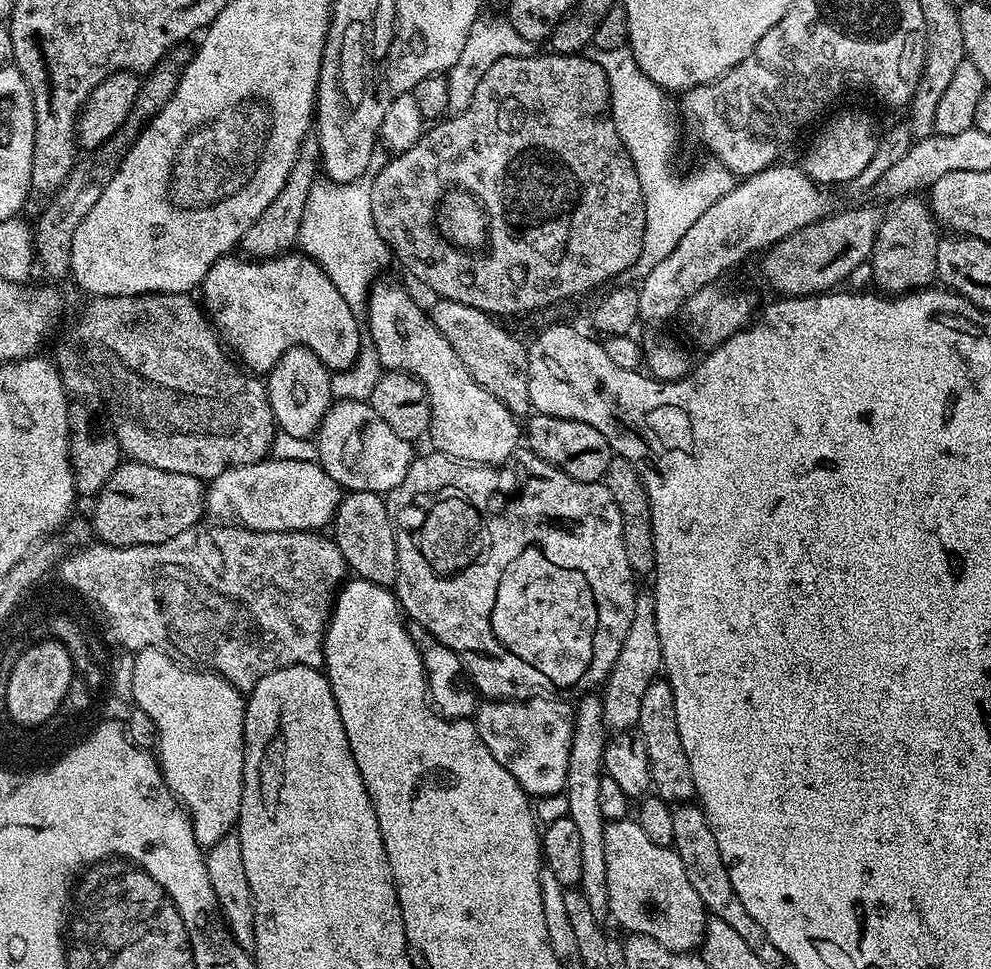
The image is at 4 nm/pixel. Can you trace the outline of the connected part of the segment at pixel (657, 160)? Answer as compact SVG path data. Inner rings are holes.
M627 46L618 50L602 50L598 53L598 63L608 79L610 86L610 106L618 138L626 146L638 174L638 182L644 195L646 210L646 230L644 248L638 254L634 265L637 277L642 278L682 242L682 234L718 202L738 182L727 166L715 158L708 158L701 168L693 170L689 176L676 176L672 169L672 159L676 156L676 147L680 144L680 128L672 117L672 108L668 105L669 93L660 88L634 62L634 54Z

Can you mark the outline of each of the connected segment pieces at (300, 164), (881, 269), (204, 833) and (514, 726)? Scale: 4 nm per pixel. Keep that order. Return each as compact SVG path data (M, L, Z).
M309 134L305 136L298 150L298 158L294 166L290 166L290 174L282 190L278 190L278 195L270 201L270 206L266 206L266 210L262 210L258 218L254 218L254 226L250 226L250 230L246 230L246 234L240 239L238 248L245 257L254 260L271 260L297 247L298 230L302 226L302 210L306 210L306 198L310 198L310 190L318 179L319 168L320 143L316 135Z
M918 194L901 197L890 210L887 209L880 223L874 250L869 256L868 270L872 272L873 285L885 295L920 291L929 287L937 277L938 225L931 205L921 198Z
M143 648L131 660L131 703L150 714L157 728L154 748L158 753L160 773L173 796L188 809L200 847L205 850L212 848L220 838L235 829L240 819L244 785L245 697L216 673L181 666L157 648Z
M533 698L527 702L488 700L477 707L474 723L494 758L514 774L523 792L536 798L565 791L573 713L573 705L564 698Z

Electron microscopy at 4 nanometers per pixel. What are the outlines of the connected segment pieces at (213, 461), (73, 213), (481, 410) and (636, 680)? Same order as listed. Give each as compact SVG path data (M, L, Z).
M154 292L138 296L98 296L89 299L89 304L84 308L84 317L73 326L68 341L57 350L54 363L60 370L65 392L76 398L80 398L83 392L97 392L100 395L100 400L108 411L108 420L112 423L111 431L120 445L121 453L129 461L145 463L164 471L194 475L200 481L211 482L215 476L226 470L243 464L256 464L265 459L272 452L272 442L278 433L278 425L268 401L265 381L259 375L249 374L243 367L233 363L216 329L212 327L212 321L208 319L203 307L197 301L195 304L192 298L182 292Z
M121 130L91 154L81 155L66 178L66 182L57 192L52 193L50 199L45 203L49 204L41 210L40 217L34 220L35 263L38 265L38 272L41 272L42 275L49 276L52 280L60 280L63 276L69 275L72 267L70 254L74 242L74 230L78 230L82 218L86 218L86 214L90 214L94 202L98 202L98 198L102 198L102 190L106 190L110 178L114 178L121 158L130 147L126 133L127 131Z
M385 278L377 279L372 285L371 292L368 293L368 303L366 305L366 332L372 335L371 347L375 348L381 365L389 372L409 372L411 376L422 382L422 386L428 395L430 402L430 414L432 415L432 425L428 427L427 435L432 436L431 447L435 451L443 452L445 456L452 457L453 460L462 460L470 464L486 464L489 466L500 466L513 459L518 445L522 440L522 428L518 425L517 417L512 415L512 411L503 404L494 394L490 394L470 374L470 370L458 358L454 346L450 344L434 326L431 315L424 312L416 305L416 300L404 288L399 288L396 284L391 284Z
M637 595L634 622L630 622L630 630L626 630L626 642L622 642L622 650L618 654L607 680L602 685L604 723L609 729L616 732L626 732L637 727L642 696L646 692L646 688L662 672L664 659L662 658L662 642L658 642L655 601L655 595Z

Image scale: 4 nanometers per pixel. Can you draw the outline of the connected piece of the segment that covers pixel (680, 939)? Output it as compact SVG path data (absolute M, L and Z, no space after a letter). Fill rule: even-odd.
M629 818L627 820L613 820L611 822L605 823L604 833L606 834L606 886L608 887L608 911L610 913L611 919L616 919L617 922L625 928L625 933L635 934L637 936L645 936L646 938L654 938L654 942L658 942L662 946L666 946L666 950L670 950L671 952L692 952L693 950L699 949L701 945L703 945L704 926L708 923L710 916L704 907L704 903L702 902L702 898L698 894L698 890L694 890L694 886L690 886L690 878L686 878L686 866L682 866L682 858L678 858L675 847L669 846L663 848L662 846L658 846L658 842L650 842L650 837L642 831L642 826L640 825L640 823L632 818Z

